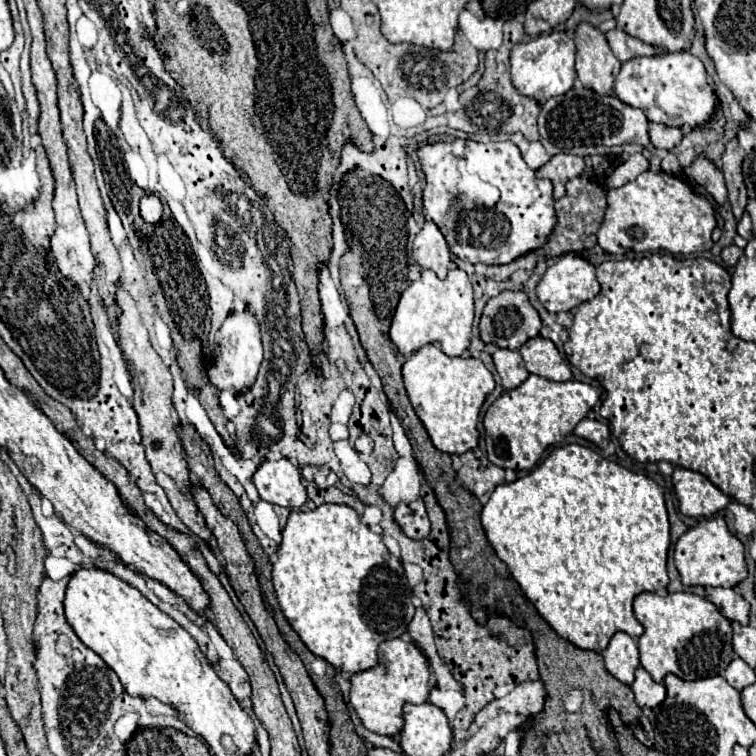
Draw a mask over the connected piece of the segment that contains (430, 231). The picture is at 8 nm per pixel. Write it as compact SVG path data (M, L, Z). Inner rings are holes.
M426 220L422 230L416 234L412 242L412 256L422 268L436 272L440 280L446 278L452 264L452 252L432 220Z

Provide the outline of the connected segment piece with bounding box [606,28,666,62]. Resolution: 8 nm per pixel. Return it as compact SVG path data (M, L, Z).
M618 28L606 32L606 38L608 38L608 44L610 44L614 56L620 62L626 62L634 56L662 56L662 54L666 54L664 48L646 44L634 36L628 36L624 30L618 30Z

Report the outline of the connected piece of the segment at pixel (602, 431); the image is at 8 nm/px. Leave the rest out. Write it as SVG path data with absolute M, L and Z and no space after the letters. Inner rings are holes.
M584 418L576 428L574 428L574 434L580 436L580 438L586 438L588 442L600 446L600 448L606 448L608 446L608 440L610 440L610 430L606 424L594 420L594 418Z

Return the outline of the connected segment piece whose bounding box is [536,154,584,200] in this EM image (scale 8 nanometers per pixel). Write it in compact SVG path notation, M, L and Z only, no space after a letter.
M556 154L548 164L536 170L536 178L546 178L554 186L554 200L564 196L564 184L584 172L584 160L580 156Z

